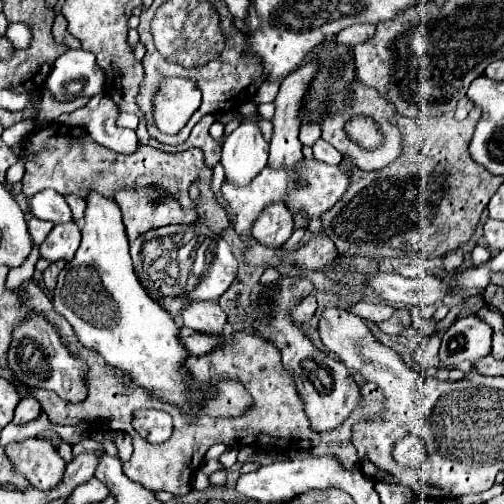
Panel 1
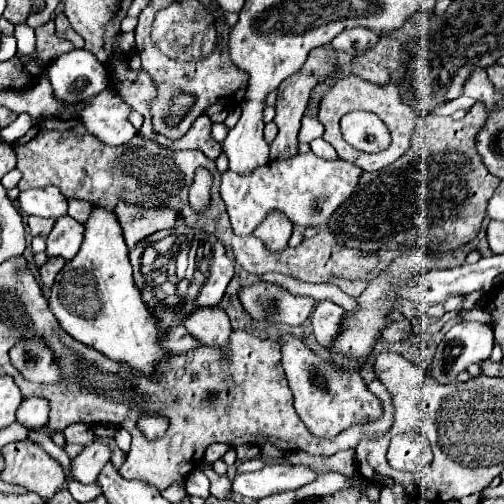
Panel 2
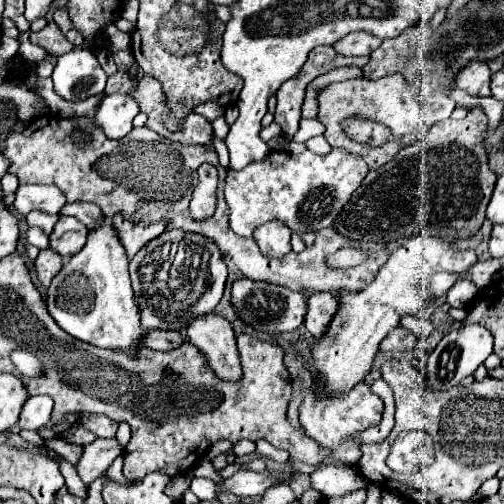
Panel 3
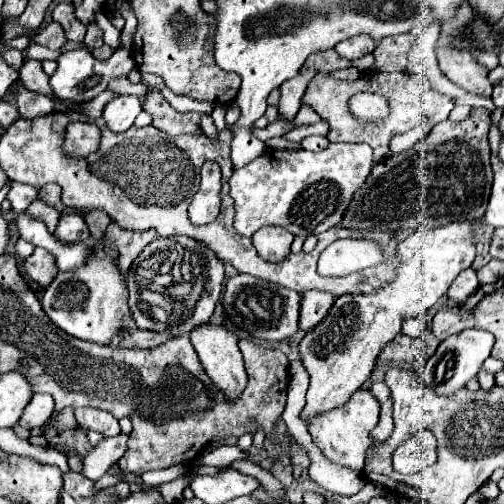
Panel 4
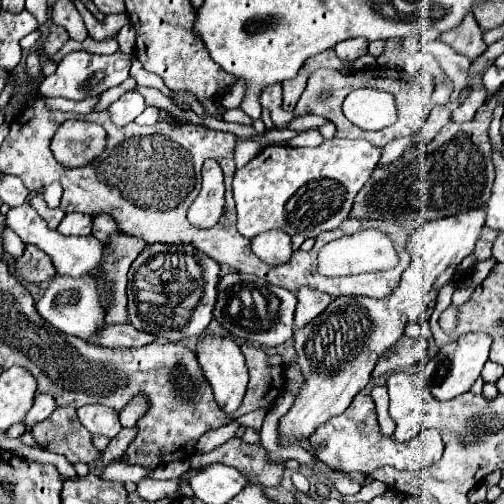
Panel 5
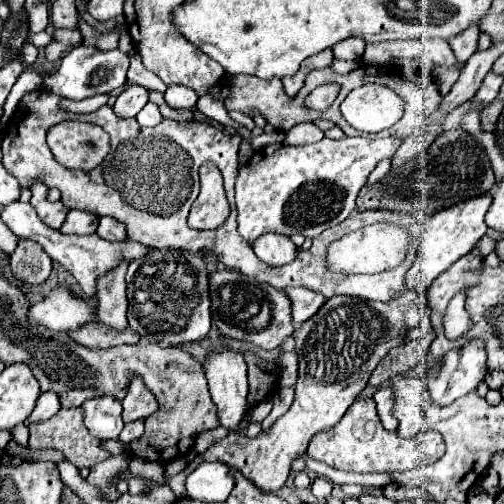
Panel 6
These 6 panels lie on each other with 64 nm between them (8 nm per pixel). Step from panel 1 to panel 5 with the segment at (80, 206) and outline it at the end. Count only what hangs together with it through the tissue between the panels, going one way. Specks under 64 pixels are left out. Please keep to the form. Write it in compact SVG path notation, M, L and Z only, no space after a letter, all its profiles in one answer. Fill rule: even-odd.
M55 182L42 188L44 200L50 208L57 208L60 205L60 200L63 194L63 189L60 183ZM96 216L94 218L94 230L92 234L100 240L100 242L108 242L108 236L112 236L112 232L120 232L116 220L112 220L112 216Z

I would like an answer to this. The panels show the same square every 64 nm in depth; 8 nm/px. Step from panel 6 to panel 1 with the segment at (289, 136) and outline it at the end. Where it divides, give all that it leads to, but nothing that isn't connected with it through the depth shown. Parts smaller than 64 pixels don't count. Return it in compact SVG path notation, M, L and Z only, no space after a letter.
M322 138L314 142L312 150L314 150L314 158L320 160L320 162L326 162L326 164L340 164L340 162L342 162L342 154L336 152L336 150L332 148L332 144L324 142Z

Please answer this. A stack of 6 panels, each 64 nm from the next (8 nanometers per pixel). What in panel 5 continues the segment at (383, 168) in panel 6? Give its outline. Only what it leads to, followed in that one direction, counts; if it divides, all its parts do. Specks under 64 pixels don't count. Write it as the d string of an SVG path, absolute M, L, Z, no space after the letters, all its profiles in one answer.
M406 136L406 138L398 138L398 140L392 140L390 144L386 144L384 154L382 154L378 166L388 166L388 164L392 164L394 160L398 160L412 142L414 142L414 136Z

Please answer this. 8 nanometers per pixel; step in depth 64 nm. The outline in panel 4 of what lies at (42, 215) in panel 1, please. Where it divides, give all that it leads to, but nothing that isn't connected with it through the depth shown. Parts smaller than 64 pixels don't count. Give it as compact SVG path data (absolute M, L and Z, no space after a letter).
M10 180L10 190L8 190L6 198L10 200L14 210L26 210L30 206L30 202L34 202L38 198L38 188Z

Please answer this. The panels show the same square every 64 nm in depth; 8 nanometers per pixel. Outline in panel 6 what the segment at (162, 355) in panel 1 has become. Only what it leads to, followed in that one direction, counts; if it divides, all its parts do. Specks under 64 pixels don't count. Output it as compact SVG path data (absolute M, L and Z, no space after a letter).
M66 288L52 290L48 298L30 306L28 310L28 320L32 320L32 324L56 332L76 330L82 324L90 322L90 316L92 312L88 302L74 298Z

